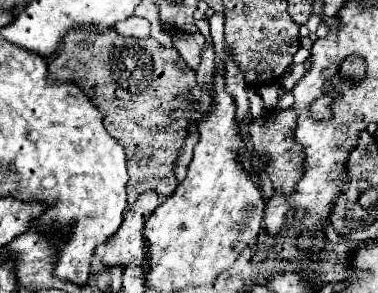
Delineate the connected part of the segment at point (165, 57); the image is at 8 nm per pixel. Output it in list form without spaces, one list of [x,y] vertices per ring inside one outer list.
[[[71,31],[61,45],[61,51],[49,61],[49,73],[55,79],[67,81],[71,79],[77,83],[77,87],[93,99],[93,105],[103,113],[103,125],[105,129],[125,147],[127,155],[127,171],[129,171],[129,183],[127,183],[127,205],[131,207],[137,197],[143,191],[157,191],[163,197],[169,197],[177,189],[177,179],[173,173],[173,167],[177,163],[179,151],[185,143],[187,137],[187,119],[179,121],[169,121],[169,113],[183,107],[183,109],[193,109],[185,95],[189,89],[195,85],[195,73],[193,69],[187,67],[187,63],[181,59],[181,55],[171,49],[163,47],[157,43],[153,37],[147,39],[133,39],[133,37],[123,37],[113,31],[103,31],[97,35],[97,31]]]

